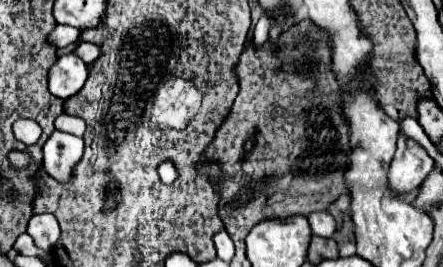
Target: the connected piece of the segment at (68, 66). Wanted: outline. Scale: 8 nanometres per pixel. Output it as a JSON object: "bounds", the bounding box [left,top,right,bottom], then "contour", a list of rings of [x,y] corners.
{"bounds":[48,53,87,99],"contour":[[[73,53],[63,55],[49,69],[48,89],[61,99],[75,95],[87,79],[87,65]]]}

